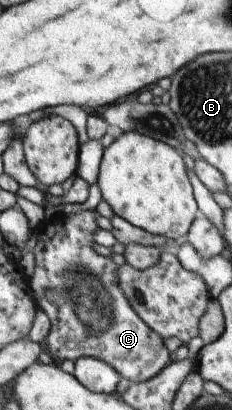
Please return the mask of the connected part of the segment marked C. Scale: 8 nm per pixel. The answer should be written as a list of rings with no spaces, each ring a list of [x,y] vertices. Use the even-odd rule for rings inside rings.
[[[95,208],[67,215],[54,213],[49,220],[43,219],[37,225],[40,240],[33,248],[35,267],[30,278],[30,286],[36,303],[46,312],[50,320],[46,345],[49,354],[55,360],[70,359],[76,362],[83,356],[91,356],[106,361],[131,383],[144,382],[159,376],[173,362],[174,355],[165,347],[164,337],[145,323],[125,295],[119,281],[120,267],[117,263],[110,257],[99,255],[93,249],[93,243],[96,243],[94,235],[101,229],[98,224],[99,216]]]

